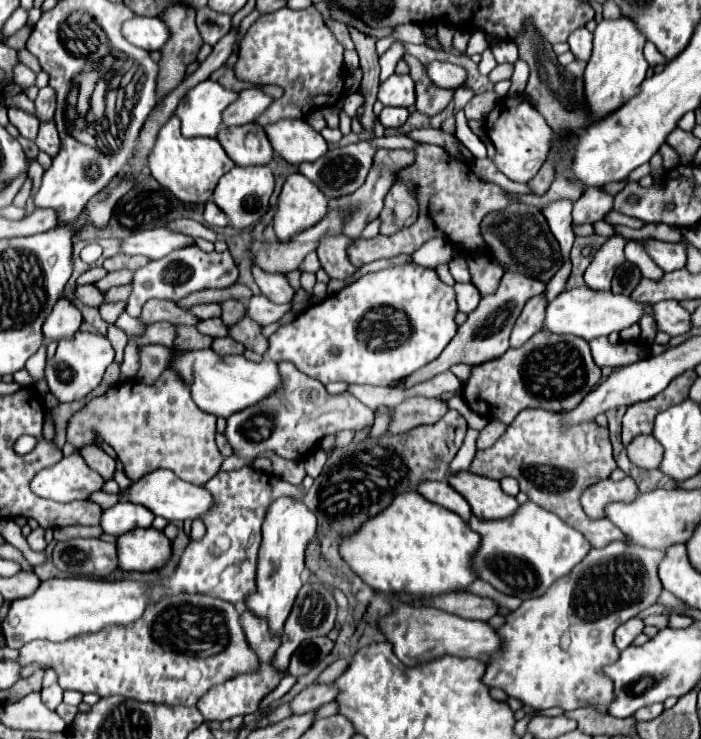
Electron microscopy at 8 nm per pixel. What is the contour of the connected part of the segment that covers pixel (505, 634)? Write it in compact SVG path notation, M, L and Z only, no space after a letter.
M612 541L602 549L590 549L570 577L556 581L556 585L552 585L542 597L522 601L522 605L508 615L506 625L498 629L500 637L504 639L504 651L496 655L492 663L488 663L482 677L484 685L500 687L506 695L522 701L534 711L544 711L550 707L572 711L588 705L596 705L596 709L606 711L614 693L612 681L602 673L602 667L620 657L620 651L614 645L614 631L628 619L636 617L636 613L656 603L662 591L662 583L656 573L660 557L662 551L658 549L636 545L626 547L622 541Z

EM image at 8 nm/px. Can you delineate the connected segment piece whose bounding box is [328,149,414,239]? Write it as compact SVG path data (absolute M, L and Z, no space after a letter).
M380 149L376 155L374 155L374 169L368 173L368 179L366 179L366 183L356 191L356 193L352 193L352 195L348 195L348 197L340 197L340 199L330 199L330 209L334 209L334 205L354 205L354 211L352 213L348 213L346 217L344 217L344 233L348 235L348 237L360 237L360 231L372 221L372 219L376 219L378 217L378 213L382 211L382 201L384 201L384 195L390 191L390 187L392 187L392 183L394 183L394 179L396 179L396 173L402 169L402 167L406 167L406 165L410 165L414 159L412 159L414 155L412 153L408 153L408 151L404 151L404 149L398 149L398 151L386 151L386 149Z

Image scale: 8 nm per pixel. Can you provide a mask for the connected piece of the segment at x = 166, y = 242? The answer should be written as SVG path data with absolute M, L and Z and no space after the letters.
M158 227L158 229L146 229L140 233L132 233L130 237L122 239L120 253L144 255L148 259L162 259L170 251L174 251L178 247L186 247L186 245L194 245L194 239L188 235Z

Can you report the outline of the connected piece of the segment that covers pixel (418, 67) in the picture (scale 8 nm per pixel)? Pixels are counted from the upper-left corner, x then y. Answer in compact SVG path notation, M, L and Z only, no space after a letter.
M405 54L408 61L409 75L415 83L416 102L415 107L424 115L438 115L446 109L446 105L454 99L454 91L442 89L436 85L430 85L430 79L426 77L426 69L415 57Z

